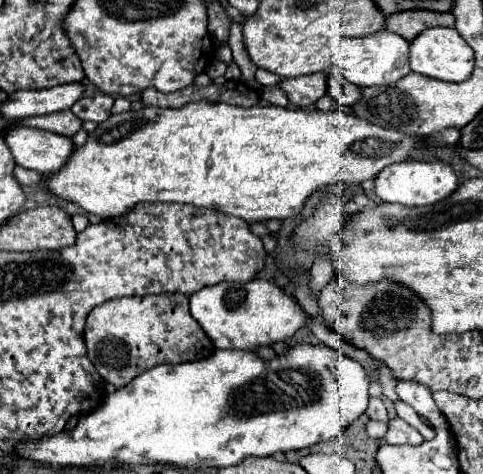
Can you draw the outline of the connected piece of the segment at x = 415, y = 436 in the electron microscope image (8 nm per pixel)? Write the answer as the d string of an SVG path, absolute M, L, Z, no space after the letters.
M394 419L394 421L390 421L390 429L388 429L384 441L390 445L402 445L402 443L420 445L424 441L424 437L412 425L408 425L404 419Z

